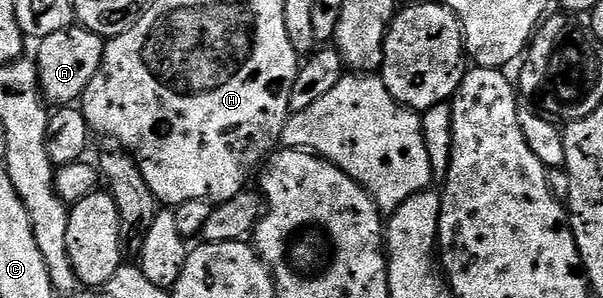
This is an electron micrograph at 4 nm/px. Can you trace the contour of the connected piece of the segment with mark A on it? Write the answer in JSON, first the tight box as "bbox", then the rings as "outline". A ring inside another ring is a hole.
{"bbox":[34,26,106,106],"outline":[[[73,26],[67,28],[66,30],[58,30],[58,34],[50,34],[45,38],[45,40],[39,41],[38,47],[40,48],[34,53],[34,59],[36,62],[36,74],[38,79],[40,79],[40,94],[44,97],[45,101],[52,106],[72,106],[77,103],[83,97],[86,86],[90,86],[90,78],[94,78],[94,74],[98,74],[98,66],[102,66],[102,54],[104,53],[104,46],[106,40],[105,37],[100,36],[96,32],[91,32],[89,28],[83,26]]]}

